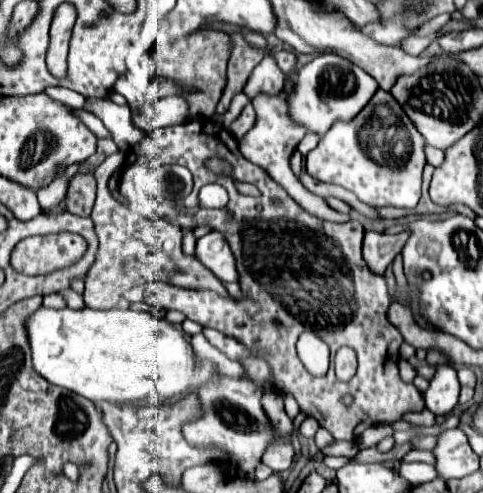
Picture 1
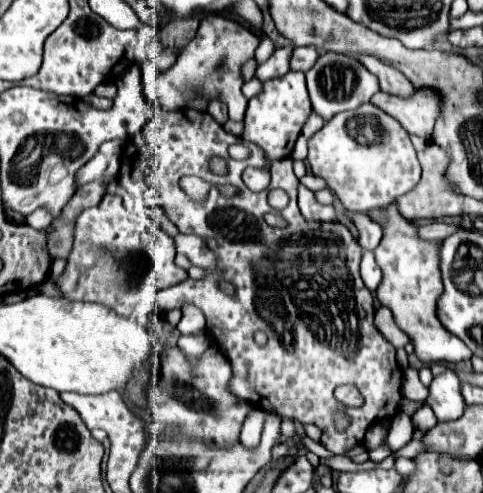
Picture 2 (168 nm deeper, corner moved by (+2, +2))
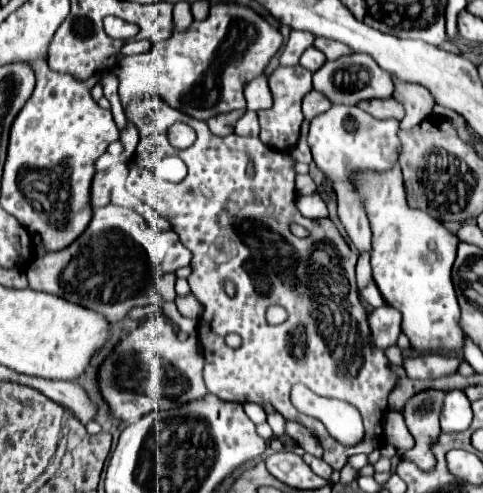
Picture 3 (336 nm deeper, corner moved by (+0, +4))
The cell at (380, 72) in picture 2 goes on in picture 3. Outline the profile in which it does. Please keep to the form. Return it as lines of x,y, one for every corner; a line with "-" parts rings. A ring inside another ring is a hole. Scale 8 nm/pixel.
394,79
394,83
396,83
394,99
398,99
406,107
406,117
400,121
400,127
402,129
414,127
426,115
430,115
430,111
436,105
436,101
430,95
430,91
426,91
426,87
422,87
422,85
404,83
400,79

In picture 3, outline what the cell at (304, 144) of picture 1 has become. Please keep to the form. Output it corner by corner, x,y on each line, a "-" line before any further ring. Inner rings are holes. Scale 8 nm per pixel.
312,89
312,91
304,97
302,111
304,111
304,117
306,117
308,121
312,121
318,113
326,111
330,105
332,105
332,103
330,103
330,99
328,99
328,97
324,97
320,91

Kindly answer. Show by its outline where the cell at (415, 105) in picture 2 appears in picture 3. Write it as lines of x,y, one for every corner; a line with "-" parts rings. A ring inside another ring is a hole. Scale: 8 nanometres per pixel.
368,99
358,103
358,107
362,107
366,113
370,113
376,119
402,119
404,117
404,107
396,101
396,99

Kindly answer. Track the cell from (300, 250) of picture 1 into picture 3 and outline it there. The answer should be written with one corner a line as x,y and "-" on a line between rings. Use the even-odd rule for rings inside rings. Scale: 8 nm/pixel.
158,97
150,99
136,99
130,105
124,107
124,115
128,121
132,121
138,129
140,143
136,147
138,159
156,159
166,155
178,155
184,159
188,167
188,175
182,183
168,183
158,181
154,183
154,191
140,191
144,193
145,204
154,207
158,214
170,221
172,229
178,233
182,245
190,249
192,263
190,263
190,289
196,295
196,299
204,305
202,313
202,327
198,333
202,353
206,359
204,367
204,381
210,393
224,401
234,403
270,403
276,411
284,415
284,419
298,421
304,427
308,427
320,441
324,455
322,459
334,469
340,471
350,455
356,453
372,453
374,449
380,449
384,443
382,437
382,417
388,409
388,393
396,385
396,375
388,367
388,359
382,349
376,349
372,343
370,327
366,309
360,303
360,297
356,293
356,277
354,267
358,261
358,255
350,251
342,235
338,233
336,225
330,219
306,219
296,209
296,189
294,189
294,159
290,155
282,155
270,147
266,147
260,139
254,137
240,137
240,135
228,135
228,137
216,137
206,127
206,121
190,119
178,109
172,109
170,105
162,103
-
182,121
196,129
196,143
188,149
174,149
168,143
166,131
172,123
-
248,161
254,163
256,175
248,177
246,167
-
298,223
310,231
308,239
298,239
292,235
290,225
-
230,281
236,287
234,297
228,297
224,291
224,283
-
270,305
282,305
288,311
288,321
282,325
270,327
266,323
266,309
-
228,333
238,333
242,337
242,345
238,349
232,349
226,345
224,337
-
302,383
308,389
312,389
316,395
340,399
352,403
364,419
366,435
356,447
346,447
332,439
332,435
322,429
322,423
314,417
300,415
296,407
290,403
290,389
292,385

